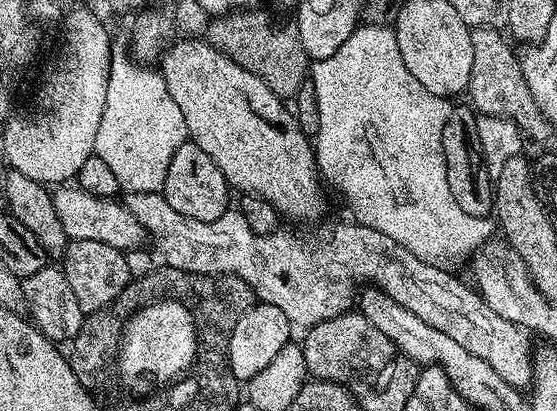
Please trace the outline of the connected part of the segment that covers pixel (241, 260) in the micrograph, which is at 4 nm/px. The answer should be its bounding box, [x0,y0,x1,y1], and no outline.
[126,191,533,389]

